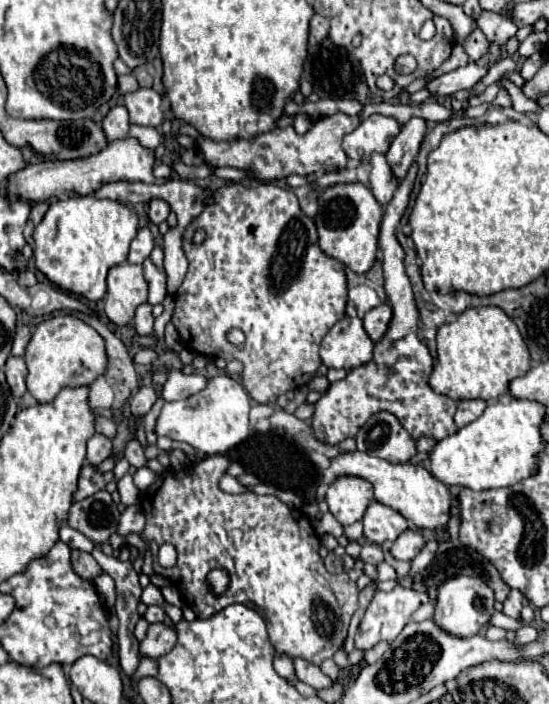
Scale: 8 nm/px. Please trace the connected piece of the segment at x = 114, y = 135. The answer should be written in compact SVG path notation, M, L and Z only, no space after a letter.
M116 105L108 111L108 115L102 119L102 129L106 131L108 141L116 141L116 139L126 139L128 137L128 111L124 105Z

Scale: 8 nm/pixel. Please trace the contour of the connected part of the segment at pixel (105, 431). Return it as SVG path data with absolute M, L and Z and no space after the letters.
M98 415L98 417L94 419L94 427L96 427L96 433L102 433L102 435L106 435L106 437L110 437L110 439L116 435L116 423L114 423L112 419L108 419L108 417Z

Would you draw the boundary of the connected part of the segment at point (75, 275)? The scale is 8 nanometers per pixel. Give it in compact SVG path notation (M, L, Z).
M68 197L50 203L48 213L34 229L34 263L60 289L98 301L106 293L106 273L112 265L124 263L130 241L138 231L138 217L124 203L110 199Z

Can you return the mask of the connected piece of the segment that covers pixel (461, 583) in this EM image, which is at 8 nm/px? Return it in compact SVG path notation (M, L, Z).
M452 577L444 581L438 589L436 599L436 613L434 621L442 625L448 633L454 633L458 637L472 637L476 635L492 617L494 613L494 591L478 577Z

